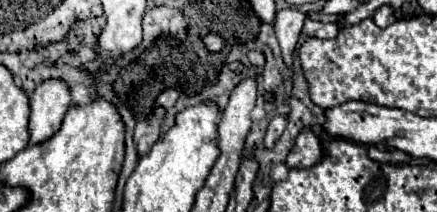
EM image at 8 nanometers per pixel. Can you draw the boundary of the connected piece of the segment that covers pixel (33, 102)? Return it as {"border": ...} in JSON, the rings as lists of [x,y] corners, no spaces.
{"border":[[[48,80],[42,82],[30,98],[30,142],[44,142],[44,138],[52,138],[60,128],[60,118],[64,118],[68,106],[72,102],[70,90],[64,80]]]}

